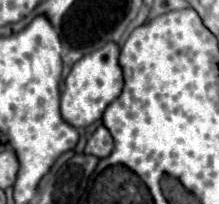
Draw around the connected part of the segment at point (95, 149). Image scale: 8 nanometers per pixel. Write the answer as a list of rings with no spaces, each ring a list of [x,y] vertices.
[[[100,125],[86,141],[86,147],[84,147],[84,153],[90,153],[90,155],[96,155],[96,157],[108,157],[112,151],[112,135],[110,131]]]

